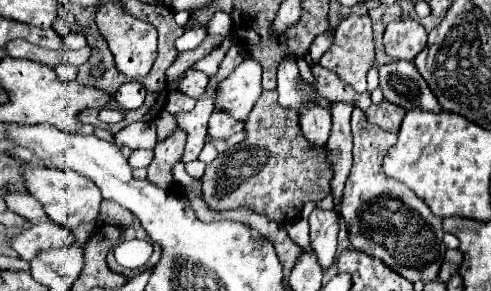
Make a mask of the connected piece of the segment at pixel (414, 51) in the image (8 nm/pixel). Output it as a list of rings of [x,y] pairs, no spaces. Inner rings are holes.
[[[418,20],[390,22],[384,32],[384,50],[396,60],[414,60],[424,50],[428,34]]]

